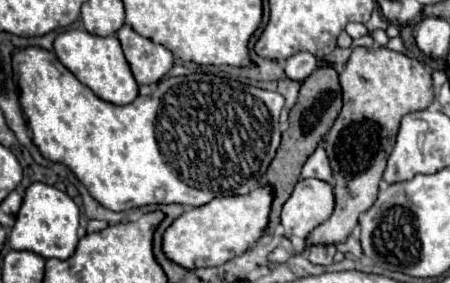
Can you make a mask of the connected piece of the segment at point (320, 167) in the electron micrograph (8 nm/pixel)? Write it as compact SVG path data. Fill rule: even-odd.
M325 141L319 143L319 147L313 151L313 155L307 159L301 177L317 177L317 179L325 179L331 181L333 173L331 173L331 165L329 165L329 157L325 153Z

